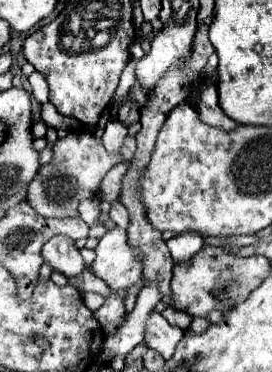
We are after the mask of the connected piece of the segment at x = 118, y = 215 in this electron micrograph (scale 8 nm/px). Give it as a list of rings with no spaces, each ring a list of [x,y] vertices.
[[[112,202],[112,210],[110,210],[110,218],[116,222],[116,226],[118,228],[122,228],[122,230],[126,230],[128,228],[128,210],[126,210],[126,206],[122,204],[122,202]]]

